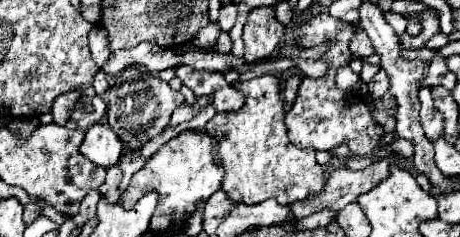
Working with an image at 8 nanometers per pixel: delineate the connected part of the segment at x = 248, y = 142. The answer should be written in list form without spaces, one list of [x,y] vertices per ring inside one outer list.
[[[263,75],[251,81],[235,81],[235,89],[239,89],[245,95],[245,105],[239,111],[229,113],[217,113],[207,125],[207,133],[215,137],[215,162],[223,169],[225,175],[222,180],[222,190],[231,195],[233,201],[243,201],[247,205],[261,203],[265,199],[279,199],[279,203],[295,203],[307,199],[311,191],[321,191],[325,177],[323,167],[315,161],[313,149],[299,149],[295,147],[287,137],[287,125],[285,125],[285,99],[281,95],[281,83],[273,75]]]

